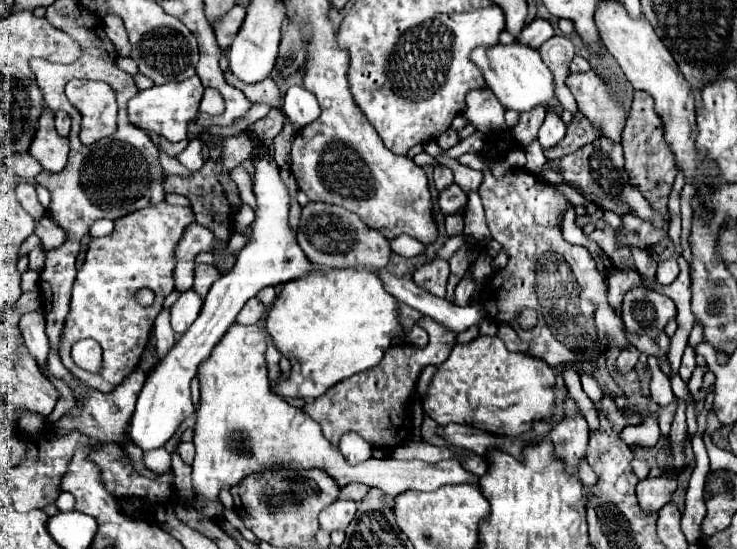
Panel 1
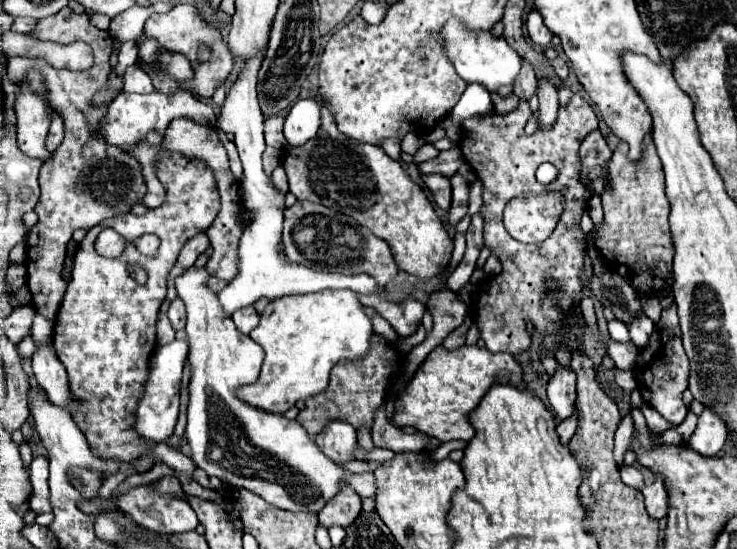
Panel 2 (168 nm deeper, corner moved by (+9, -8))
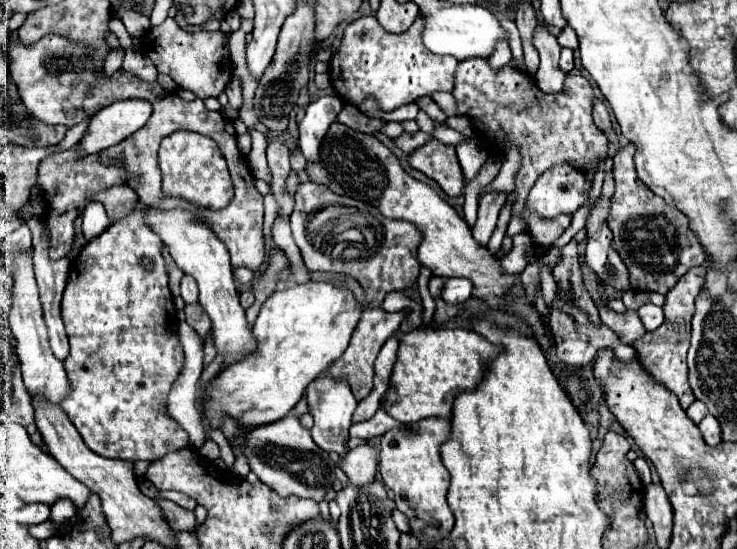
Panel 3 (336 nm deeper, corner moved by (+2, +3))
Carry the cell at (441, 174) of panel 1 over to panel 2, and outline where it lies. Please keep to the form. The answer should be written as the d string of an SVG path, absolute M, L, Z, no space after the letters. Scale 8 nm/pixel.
M452 147L448 151L440 151L440 155L436 159L420 163L418 169L426 175L428 173L438 173L438 175L444 175L444 177L452 177L462 163L464 163L464 157L462 157L460 149Z

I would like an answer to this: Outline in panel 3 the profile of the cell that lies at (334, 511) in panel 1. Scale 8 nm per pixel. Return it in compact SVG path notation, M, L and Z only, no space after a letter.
M367 442L367 444L361 444L349 450L349 454L345 456L345 460L339 466L355 486L363 486L375 478L377 462L379 460L377 460L375 444Z

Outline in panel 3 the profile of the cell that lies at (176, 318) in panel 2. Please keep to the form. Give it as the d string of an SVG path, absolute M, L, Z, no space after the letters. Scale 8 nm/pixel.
M185 274L185 276L183 276L183 280L181 280L181 296L183 296L185 304L197 302L197 298L199 298L199 292L197 292L197 282L195 282L189 274Z

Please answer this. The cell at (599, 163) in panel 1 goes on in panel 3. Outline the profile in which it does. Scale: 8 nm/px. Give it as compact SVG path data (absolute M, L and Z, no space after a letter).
M593 98L593 120L601 130L609 130L611 128L611 120L609 120L609 112L605 108L605 104L599 98Z

